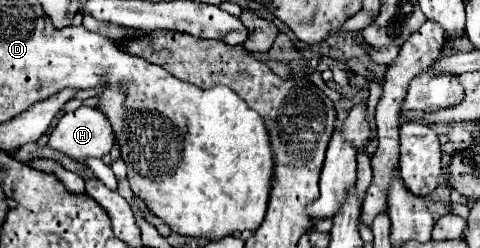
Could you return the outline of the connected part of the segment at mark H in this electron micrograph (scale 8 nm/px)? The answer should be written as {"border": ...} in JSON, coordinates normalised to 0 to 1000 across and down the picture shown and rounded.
{"border":[[[167,423],[158,448],[146,448],[146,456],[133,456],[121,488],[121,504],[113,512],[108,544],[104,544],[104,577],[100,577],[104,601],[163,649],[167,665],[183,673],[179,641],[188,633],[200,633],[200,641],[213,641],[229,617],[229,601],[238,593],[238,536],[233,536],[233,512],[225,504],[225,480],[217,472],[217,456],[208,456],[204,440],[196,431],[183,431],[183,423]]]}

